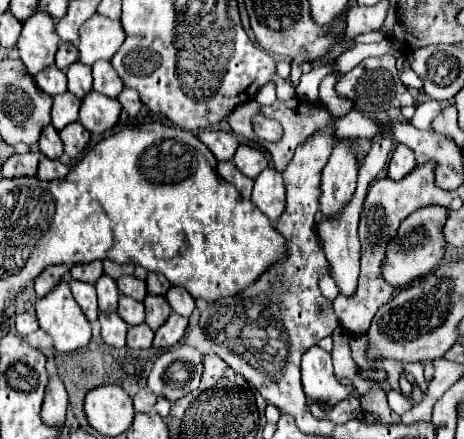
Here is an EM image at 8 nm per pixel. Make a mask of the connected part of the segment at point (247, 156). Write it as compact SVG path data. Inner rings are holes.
M241 145L241 147L237 149L235 157L233 157L233 163L235 163L235 167L237 167L243 175L255 179L255 177L267 167L267 157L263 155L263 151L259 151L259 149L255 149L255 147Z

